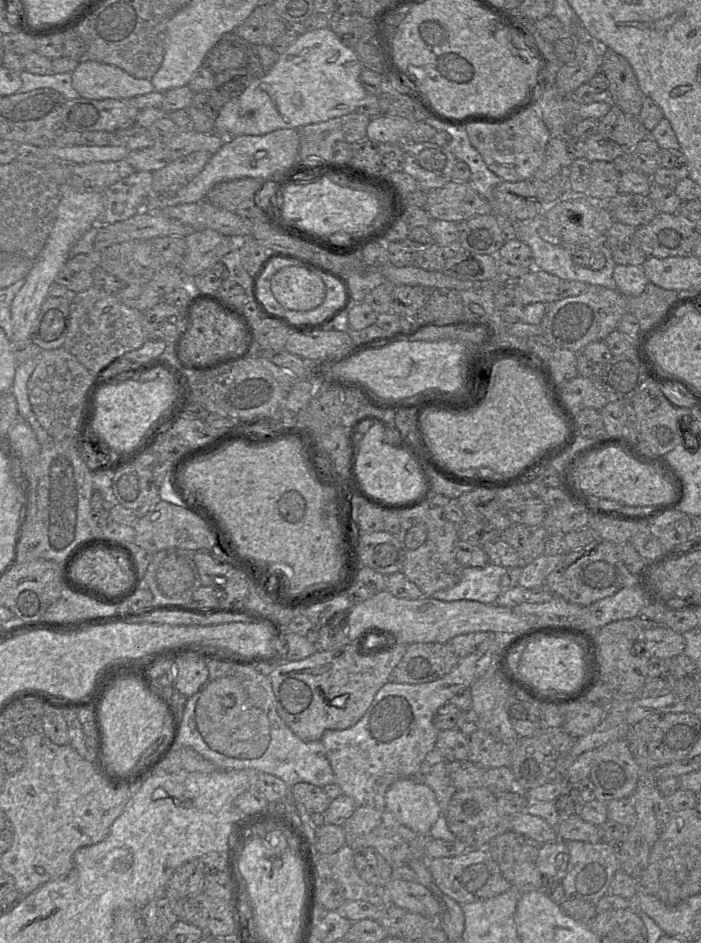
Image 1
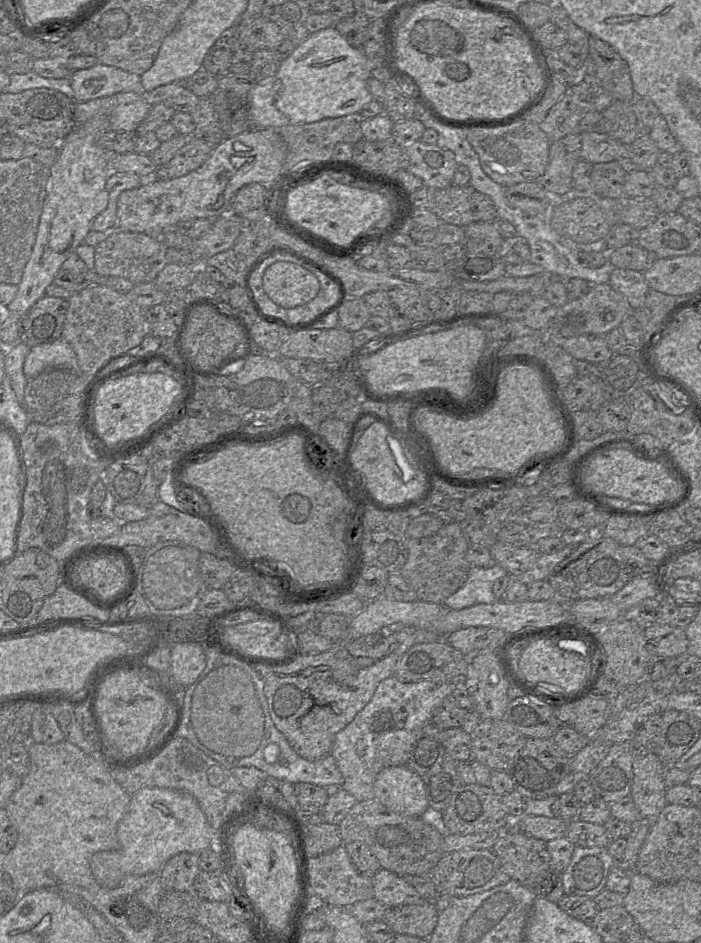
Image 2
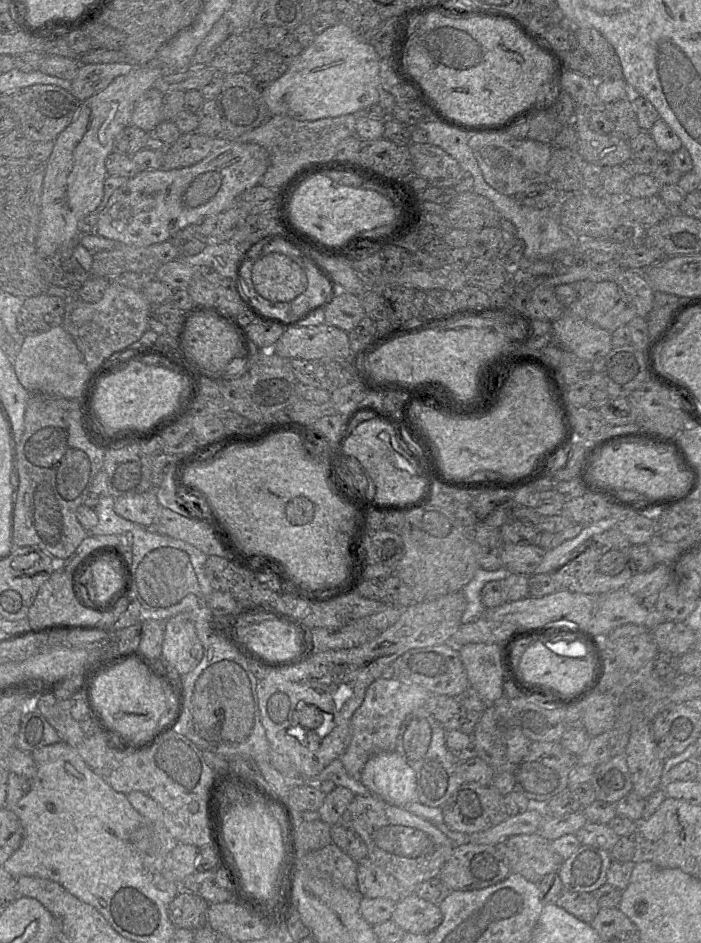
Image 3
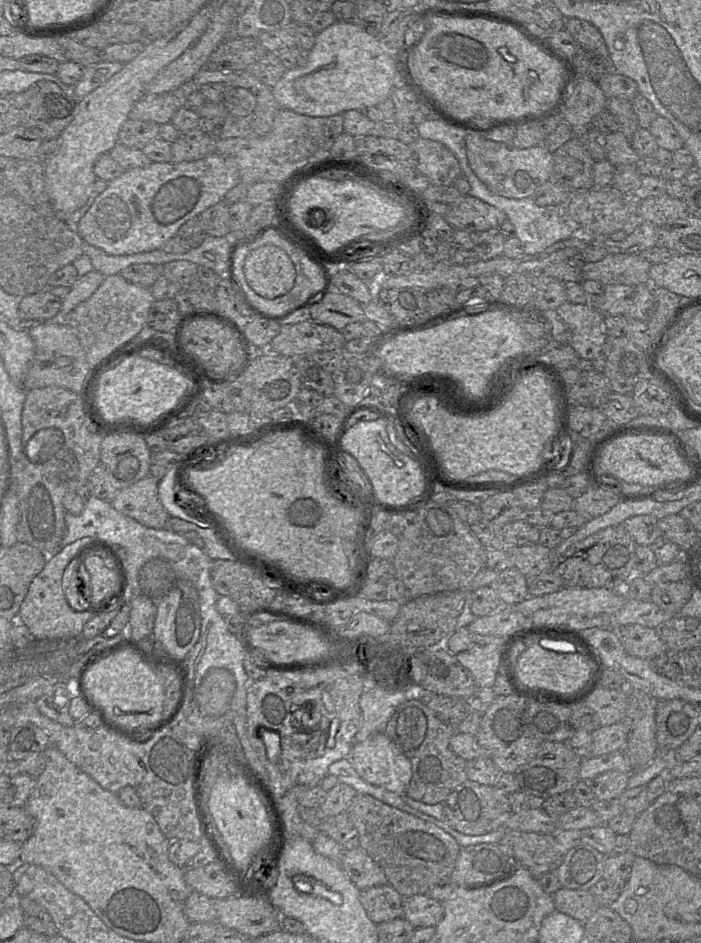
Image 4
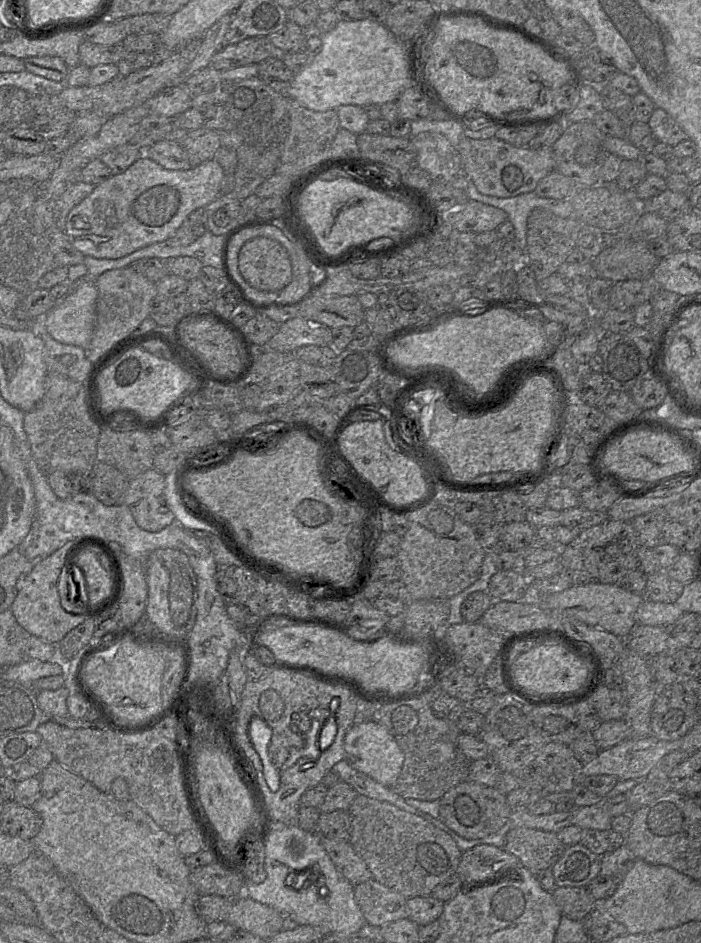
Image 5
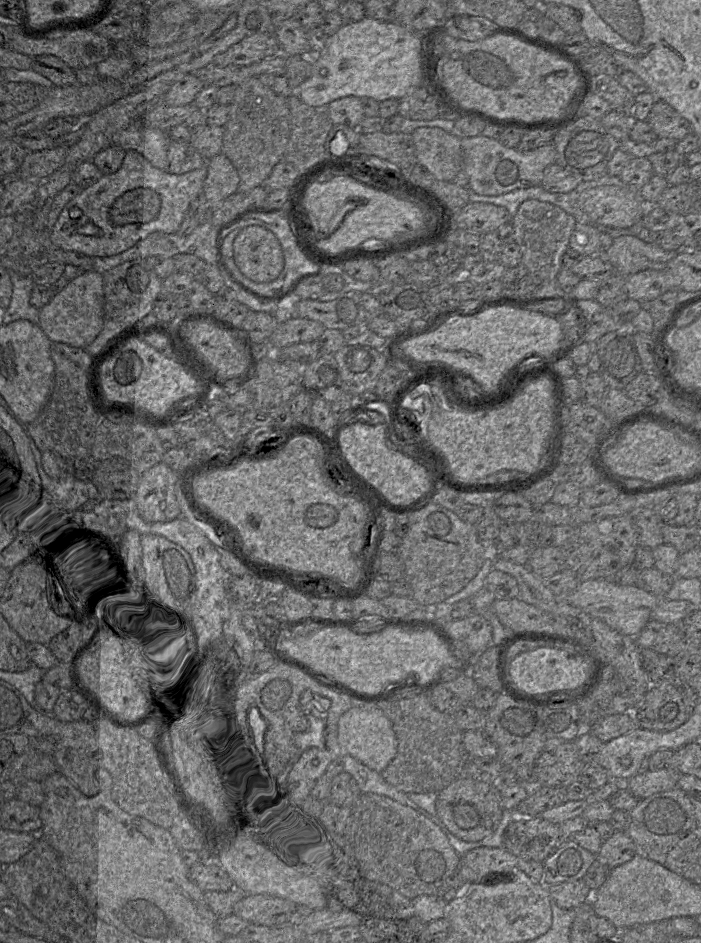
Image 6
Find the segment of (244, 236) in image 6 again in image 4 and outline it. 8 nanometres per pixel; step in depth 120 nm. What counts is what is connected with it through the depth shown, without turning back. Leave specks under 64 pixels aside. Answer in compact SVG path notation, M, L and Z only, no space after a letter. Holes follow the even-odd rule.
M264 245L251 251L245 258L243 271L248 286L266 299L287 294L296 280L292 260L275 245Z

